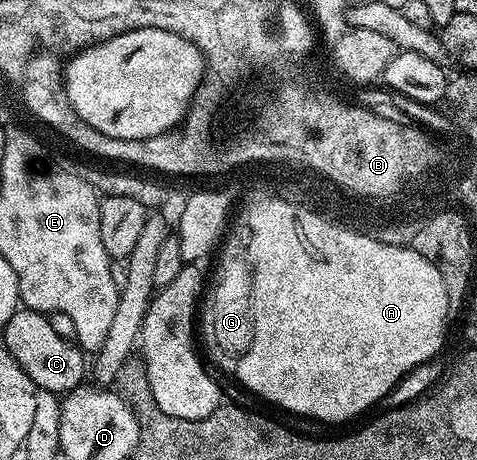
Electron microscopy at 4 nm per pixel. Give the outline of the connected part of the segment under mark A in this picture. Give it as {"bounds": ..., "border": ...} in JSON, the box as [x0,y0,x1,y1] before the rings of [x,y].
{"bounds":[239,200,448,424],"border":[[[281,200],[279,203],[253,203],[252,230],[255,232],[255,249],[257,260],[256,298],[260,308],[264,310],[264,322],[258,320],[258,326],[264,328],[264,336],[268,340],[256,340],[251,355],[247,356],[240,367],[239,383],[252,392],[257,392],[264,400],[285,408],[288,412],[297,412],[300,416],[313,416],[316,420],[329,420],[336,424],[339,420],[352,420],[363,414],[367,408],[372,408],[407,372],[415,370],[419,364],[432,360],[440,352],[444,344],[444,331],[448,328],[448,295],[446,282],[442,282],[442,274],[438,266],[431,264],[422,254],[415,253],[398,245],[388,245],[376,241],[366,233],[341,231],[334,220],[300,204]]]}

